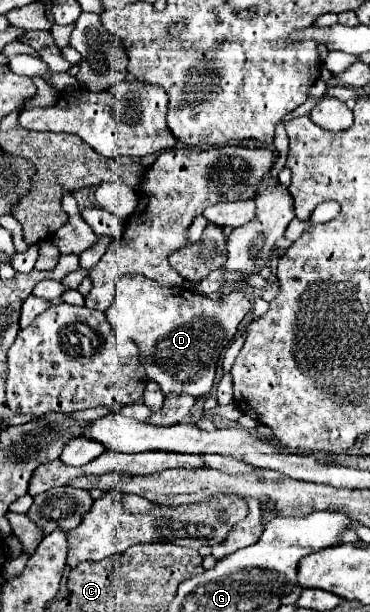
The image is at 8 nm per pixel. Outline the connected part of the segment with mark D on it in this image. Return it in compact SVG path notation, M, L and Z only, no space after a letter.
M128 274L118 280L116 296L114 296L114 302L108 308L106 316L112 322L114 330L116 328L124 330L138 344L140 358L142 358L142 364L146 366L148 378L160 386L160 390L166 398L170 394L178 394L178 396L190 394L190 396L198 398L198 396L204 396L210 392L218 358L220 358L222 350L228 348L230 342L234 340L234 334L238 332L238 326L240 326L242 318L250 312L250 308L252 308L252 302L248 300L248 296L242 290L232 290L226 296L214 298L214 296L204 296L204 294L184 290L178 286L168 288L168 286L162 286L140 274Z

